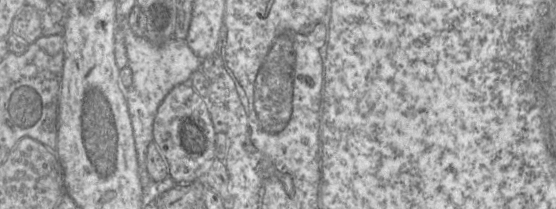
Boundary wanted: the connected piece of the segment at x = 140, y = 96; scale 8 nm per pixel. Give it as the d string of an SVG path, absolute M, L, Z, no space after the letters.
M119 17L119 27L123 30L125 39L127 66L132 70L132 84L126 90L126 100L137 152L139 178L144 193L153 193L157 183L153 182L148 174L146 159L148 145L153 141L153 123L157 109L175 86L190 83L193 72L201 68L202 60L191 50L186 40L172 38L156 45L145 36L137 36L128 26L127 18Z

